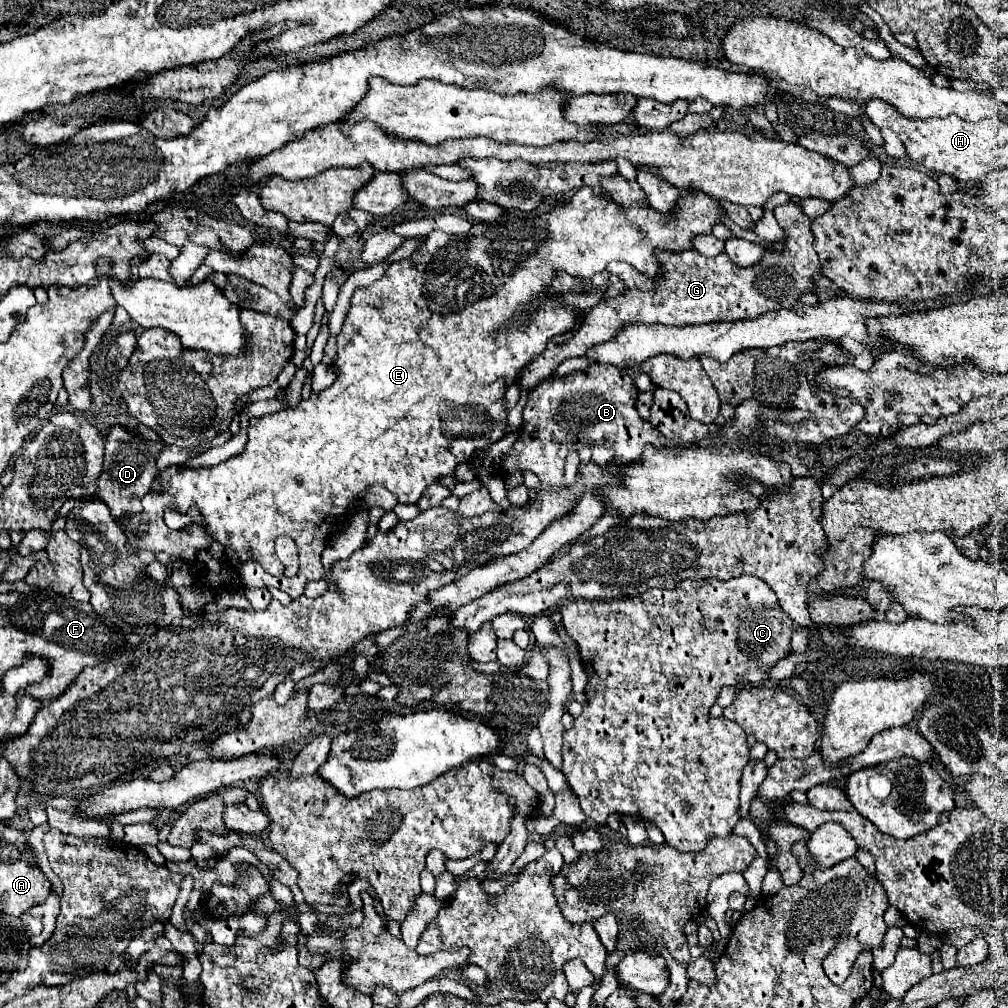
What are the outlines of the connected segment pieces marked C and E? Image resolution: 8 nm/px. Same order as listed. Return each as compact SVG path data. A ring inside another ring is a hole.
M740 575L728 581L722 579L706 579L706 581L682 581L674 591L654 587L646 589L644 593L636 597L622 597L612 601L574 601L570 605L560 607L562 623L566 627L566 633L578 643L582 665L588 673L588 685L586 685L586 697L588 703L584 705L584 711L580 717L574 719L572 729L564 733L564 747L562 747L562 773L568 779L570 789L580 799L580 807L596 823L606 823L606 817L610 813L622 813L622 815L636 815L646 821L654 821L662 835L666 837L666 843L676 847L678 851L700 851L706 847L710 837L724 837L732 831L732 827L738 821L736 805L738 805L738 789L742 771L748 765L748 745L746 745L746 733L736 725L734 721L726 721L724 717L712 719L710 707L716 703L716 697L724 685L738 685L744 675L748 673L748 683L758 685L768 677L768 671L774 667L774 663L790 653L790 637L794 631L792 619L782 611L778 605L776 593L764 585L758 577Z
M582 187L578 189L572 199L566 205L558 205L552 207L550 211L532 217L532 219L508 219L508 221L494 221L494 223L474 223L472 229L468 233L462 235L448 235L444 231L432 231L426 237L426 243L422 249L414 251L410 257L396 261L388 267L388 271L382 275L382 279L378 279L376 283L368 285L366 289L356 289L352 299L350 299L350 311L344 317L344 325L342 331L336 335L338 341L338 359L332 363L334 373L336 373L336 381L320 391L320 393L310 393L310 399L300 401L296 407L292 409L284 409L278 413L268 413L264 417L252 417L248 423L248 441L246 447L240 455L230 457L228 461L222 461L214 467L182 467L182 465L172 465L164 471L158 473L158 483L160 489L158 491L150 491L148 495L144 495L142 513L132 513L132 515L124 515L118 519L118 525L122 529L122 533L126 535L126 549L130 553L138 553L138 551L152 551L152 553L166 553L172 559L174 567L180 567L182 563L188 563L190 559L196 559L196 553L202 549L208 549L214 541L218 541L220 545L228 547L230 537L232 535L240 535L248 541L248 553L252 559L256 559L270 575L282 575L284 567L278 563L278 557L274 555L274 541L280 535L288 535L296 541L298 545L298 557L300 557L300 571L306 575L308 581L320 581L324 577L324 567L320 563L320 555L330 539L332 527L340 520L344 521L347 517L349 509L352 505L356 505L356 501L360 501L364 497L364 493L368 491L368 487L372 485L382 485L386 489L394 489L394 495L398 497L400 503L408 505L408 503L416 503L424 489L432 483L436 483L440 477L444 475L454 475L454 469L462 463L468 463L472 459L472 455L480 449L490 447L492 443L496 443L498 439L504 437L506 427L508 427L508 413L506 413L506 387L518 377L520 369L524 369L534 355L542 353L548 345L548 341L556 335L566 333L568 329L572 329L576 325L576 317L580 315L580 311L566 307L562 303L558 303L554 299L554 295L548 295L546 287L550 285L552 279L552 271L554 269L564 269L574 277L582 277L582 279L590 279L592 275L600 273L606 269L606 265L610 261L628 261L636 267L640 267L640 271L652 279L658 277L660 269L658 269L658 261L654 259L652 251L654 247L658 249L668 249L668 251L682 251L682 249L690 249L692 243L690 239L698 233L710 233L714 223L720 221L722 213L720 213L720 205L708 197L706 193L698 191L690 197L680 197L678 199L680 205L680 213L678 213L678 223L676 225L666 225L666 215L654 211L654 209L646 209L640 205L632 205L632 209L624 209L620 205L616 205L608 195L596 195L592 189ZM528 299L536 299L540 303L540 307L536 311L526 311L524 305L528 303ZM500 323L517 323L517 327L508 333L500 333L496 337L492 337L490 333L500 325ZM168 507L176 507L178 513L186 513L190 507L198 507L200 515L202 515L202 523L190 523L178 531L166 527L164 523L164 509ZM146 525L144 531L140 531L140 527Z

